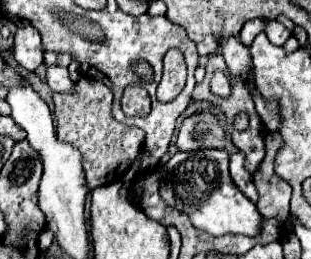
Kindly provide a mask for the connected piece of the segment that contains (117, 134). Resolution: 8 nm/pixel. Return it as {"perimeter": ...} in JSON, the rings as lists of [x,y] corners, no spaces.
{"perimeter":[[[81,77],[77,83],[77,93],[53,93],[55,121],[59,141],[73,145],[83,157],[83,173],[89,189],[97,189],[111,183],[113,177],[123,177],[125,169],[133,163],[133,157],[143,149],[145,131],[139,127],[125,127],[115,121],[111,113],[113,93],[101,81],[91,77]]]}

